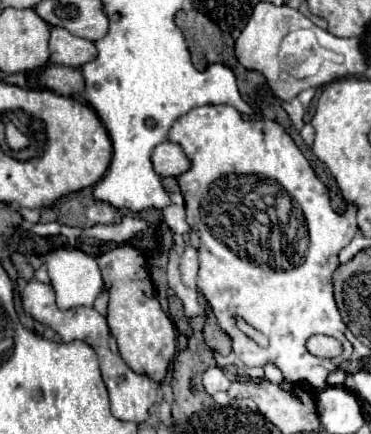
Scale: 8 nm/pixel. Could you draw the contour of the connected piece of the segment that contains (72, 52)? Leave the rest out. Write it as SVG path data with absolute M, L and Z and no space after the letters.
M51 27L49 49L51 49L51 63L67 67L83 67L97 55L93 41L75 37L63 27Z

